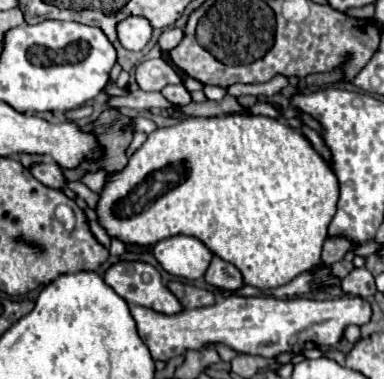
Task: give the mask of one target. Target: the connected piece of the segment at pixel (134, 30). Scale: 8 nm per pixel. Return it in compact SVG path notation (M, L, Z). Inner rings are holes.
M126 17L116 25L118 41L128 51L142 51L152 37L152 25L144 17Z

